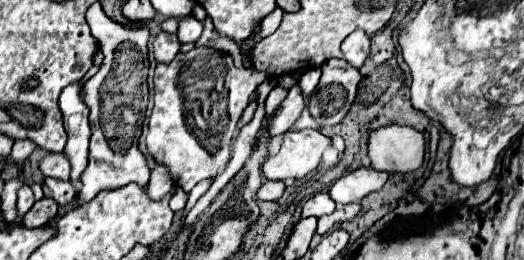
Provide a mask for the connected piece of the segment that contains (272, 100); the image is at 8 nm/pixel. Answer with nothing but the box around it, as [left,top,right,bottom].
[266,85,288,115]

